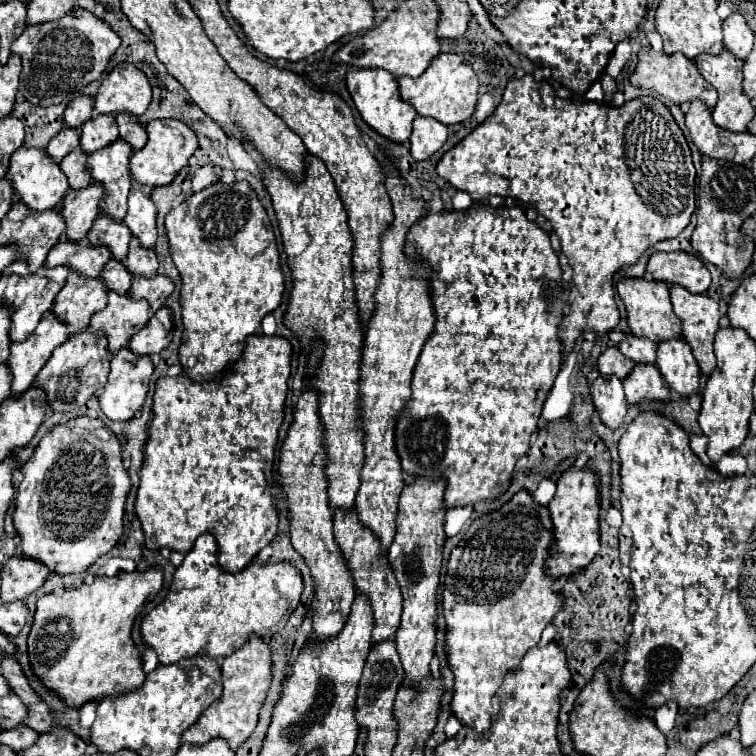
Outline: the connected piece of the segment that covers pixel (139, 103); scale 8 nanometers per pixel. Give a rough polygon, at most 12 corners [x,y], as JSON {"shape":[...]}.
{"shape":[[129,62],[103,80],[95,110],[141,116],[151,102],[147,76]]}

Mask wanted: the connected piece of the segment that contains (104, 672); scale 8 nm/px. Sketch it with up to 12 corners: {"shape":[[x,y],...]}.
{"shape":[[163,570],[37,600],[29,660],[69,706],[145,682]]}

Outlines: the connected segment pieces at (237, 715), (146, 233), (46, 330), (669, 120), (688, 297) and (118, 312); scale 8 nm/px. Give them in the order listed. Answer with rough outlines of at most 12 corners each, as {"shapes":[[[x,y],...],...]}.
{"shapes":[[[259,638],[221,664],[223,696],[183,734],[239,748],[271,688],[273,650]],[[135,188],[123,222],[143,248],[157,240],[157,206],[147,190]],[[47,312],[25,342],[11,342],[13,396],[35,382],[67,326]],[[511,78],[437,174],[553,222],[579,288],[613,274],[695,210],[691,148],[653,96],[613,106]],[[669,286],[683,338],[703,374],[715,368],[719,306]],[[111,292],[91,316],[91,330],[105,332],[109,352],[129,344],[147,324],[151,308],[129,294]]]}

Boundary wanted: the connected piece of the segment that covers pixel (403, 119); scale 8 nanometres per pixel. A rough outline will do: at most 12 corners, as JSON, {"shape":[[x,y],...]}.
{"shape":[[347,70],[347,90],[381,136],[405,142],[415,108],[387,70]]}

